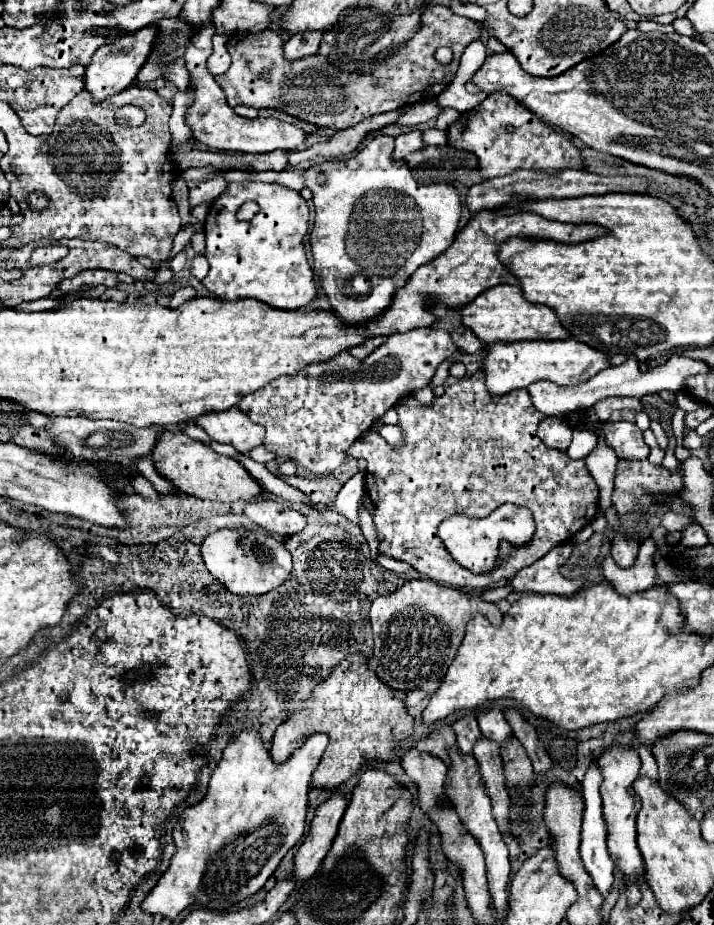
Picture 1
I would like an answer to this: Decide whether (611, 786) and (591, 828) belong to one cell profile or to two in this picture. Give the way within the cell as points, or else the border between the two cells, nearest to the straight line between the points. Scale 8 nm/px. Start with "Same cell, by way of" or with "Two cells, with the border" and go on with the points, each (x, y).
Two cells, with the border (597, 755), (603, 776), (599, 791), (602, 797), (602, 812), (607, 828), (607, 849), (615, 862), (616, 869)

